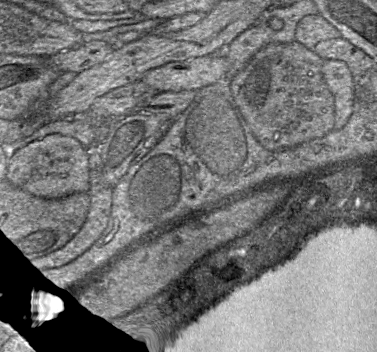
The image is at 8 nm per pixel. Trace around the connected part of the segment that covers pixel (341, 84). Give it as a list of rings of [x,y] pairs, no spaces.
[[[326,60],[322,65],[323,79],[334,96],[335,130],[348,122],[354,105],[354,82],[347,65],[342,61]]]

